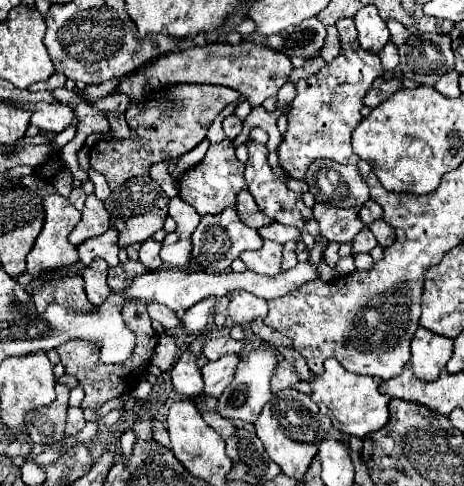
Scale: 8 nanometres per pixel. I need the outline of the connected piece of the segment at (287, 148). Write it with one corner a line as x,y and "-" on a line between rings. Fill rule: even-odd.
343,17
337,21
337,31
341,37
339,57
333,59
321,73
313,75
317,81
307,77
299,79
295,85
297,95
291,101
291,109
287,113
289,127
283,135
283,143
279,145
279,165
293,179
305,179
307,169
315,159
333,159
347,165
357,165
361,161
351,149
351,133
363,119
359,113
363,99
373,81
383,75
383,67
389,71
399,65
397,45
393,41
381,49
381,59
379,55
361,49
361,45
357,45
357,29
353,19

